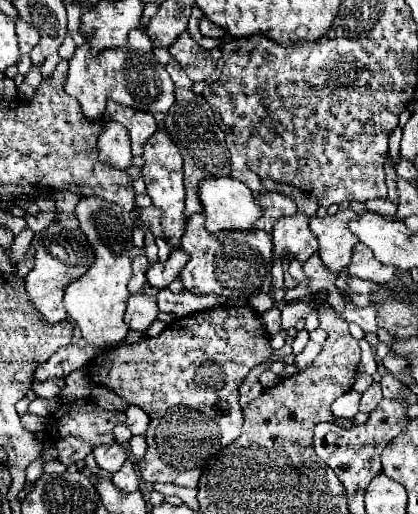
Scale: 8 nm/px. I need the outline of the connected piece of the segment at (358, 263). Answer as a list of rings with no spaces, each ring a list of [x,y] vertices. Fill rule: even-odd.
[[[360,242],[354,246],[352,262],[350,262],[350,266],[346,270],[348,270],[350,276],[362,278],[362,280],[372,280],[372,282],[382,284],[382,286],[390,284],[394,274],[396,274],[396,268],[380,264],[374,258],[374,254],[364,244],[360,244]]]

